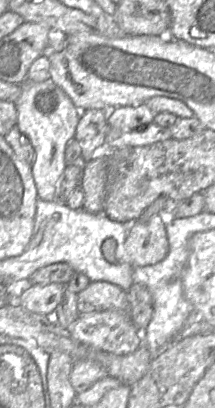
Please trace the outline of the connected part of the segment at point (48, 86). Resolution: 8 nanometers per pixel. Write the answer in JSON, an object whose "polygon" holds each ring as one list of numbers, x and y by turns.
{"polygon":[[51,79,43,82,26,81,21,84,22,93,16,101,17,123,20,132,30,140,35,156,31,173,37,190,37,198,44,201,56,199,56,183,65,163,65,148,74,138,81,111,69,96]]}

